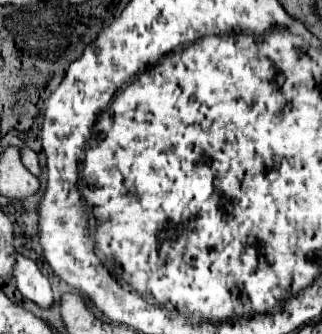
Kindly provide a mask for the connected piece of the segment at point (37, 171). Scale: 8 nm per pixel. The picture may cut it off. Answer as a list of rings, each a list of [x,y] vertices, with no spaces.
[[[25,148],[25,150],[21,150],[21,158],[23,158],[23,164],[25,164],[25,168],[29,168],[35,176],[41,176],[41,164],[39,164],[39,158],[37,158],[37,154],[31,150],[31,148]]]

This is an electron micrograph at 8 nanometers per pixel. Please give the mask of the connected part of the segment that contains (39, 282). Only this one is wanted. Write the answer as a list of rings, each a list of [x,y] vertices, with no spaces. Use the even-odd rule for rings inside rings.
[[[17,256],[15,284],[27,300],[35,302],[43,310],[51,310],[55,306],[55,298],[53,298],[49,280],[41,274],[39,266],[33,260],[27,260],[25,256]]]

